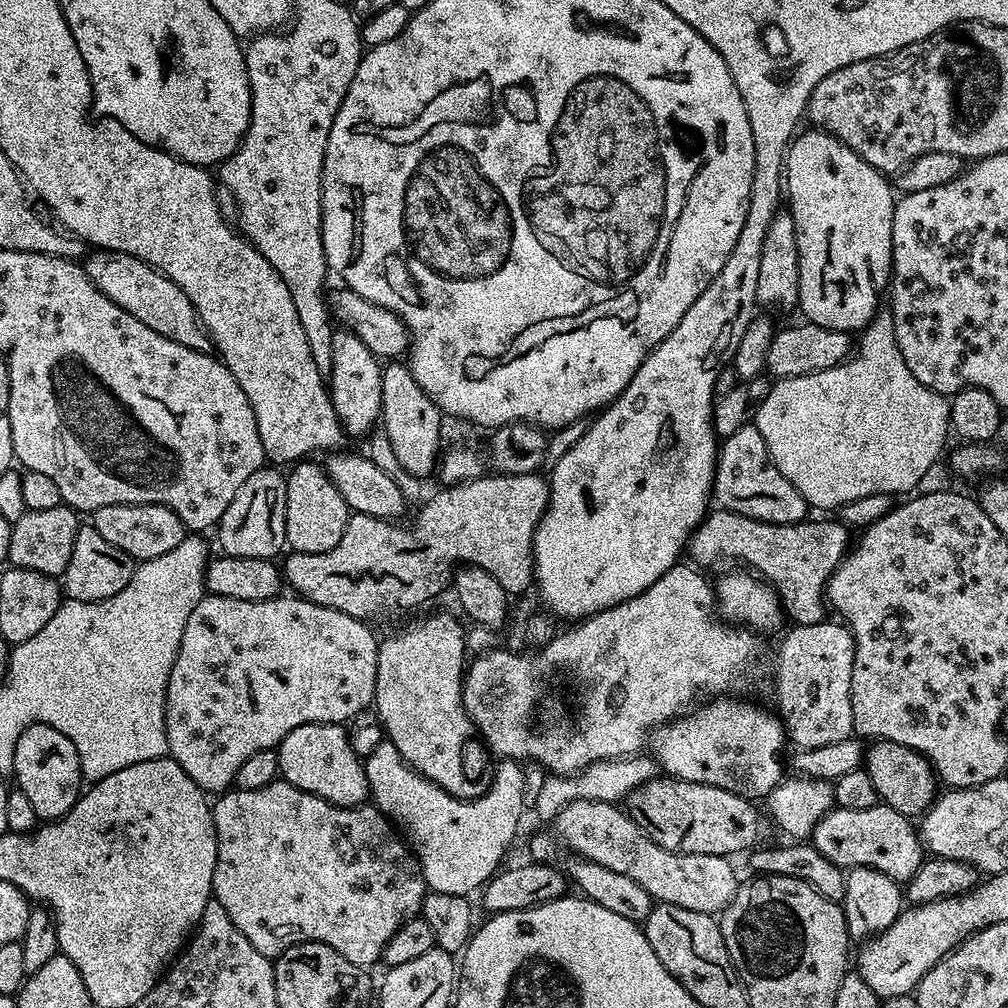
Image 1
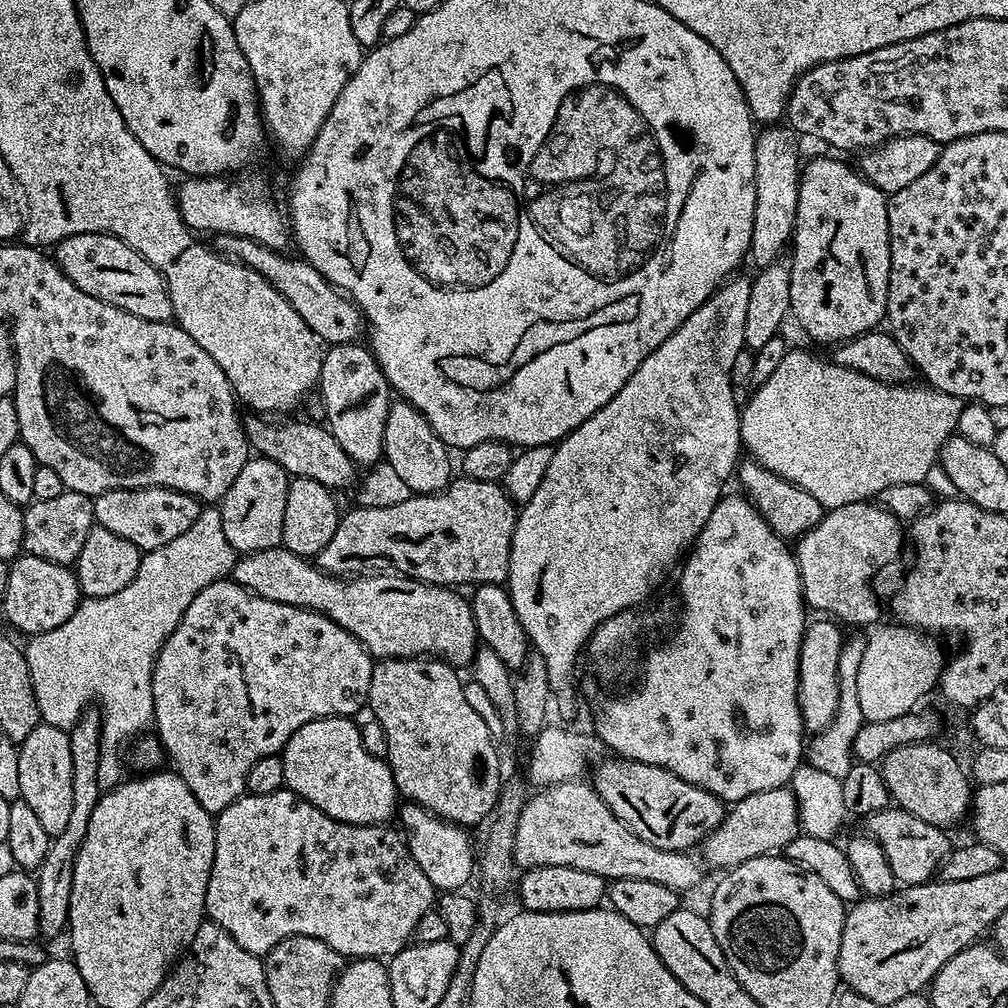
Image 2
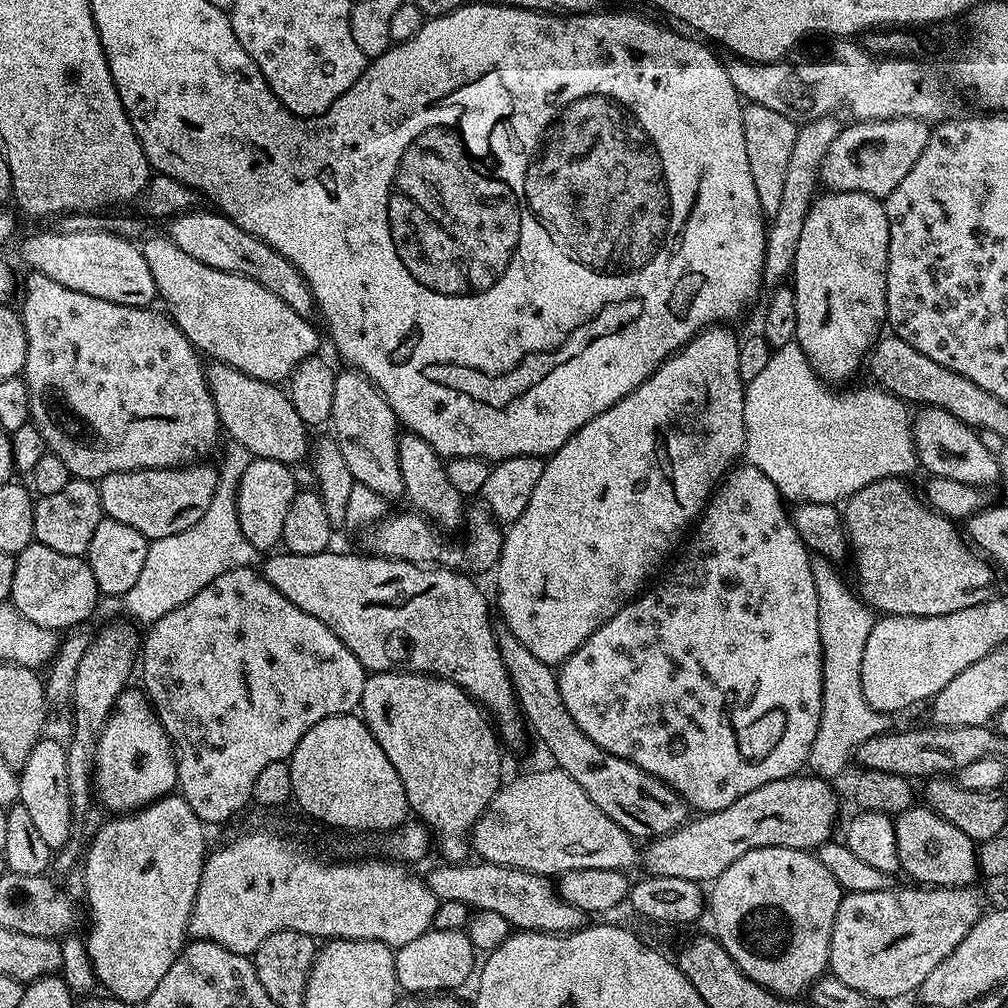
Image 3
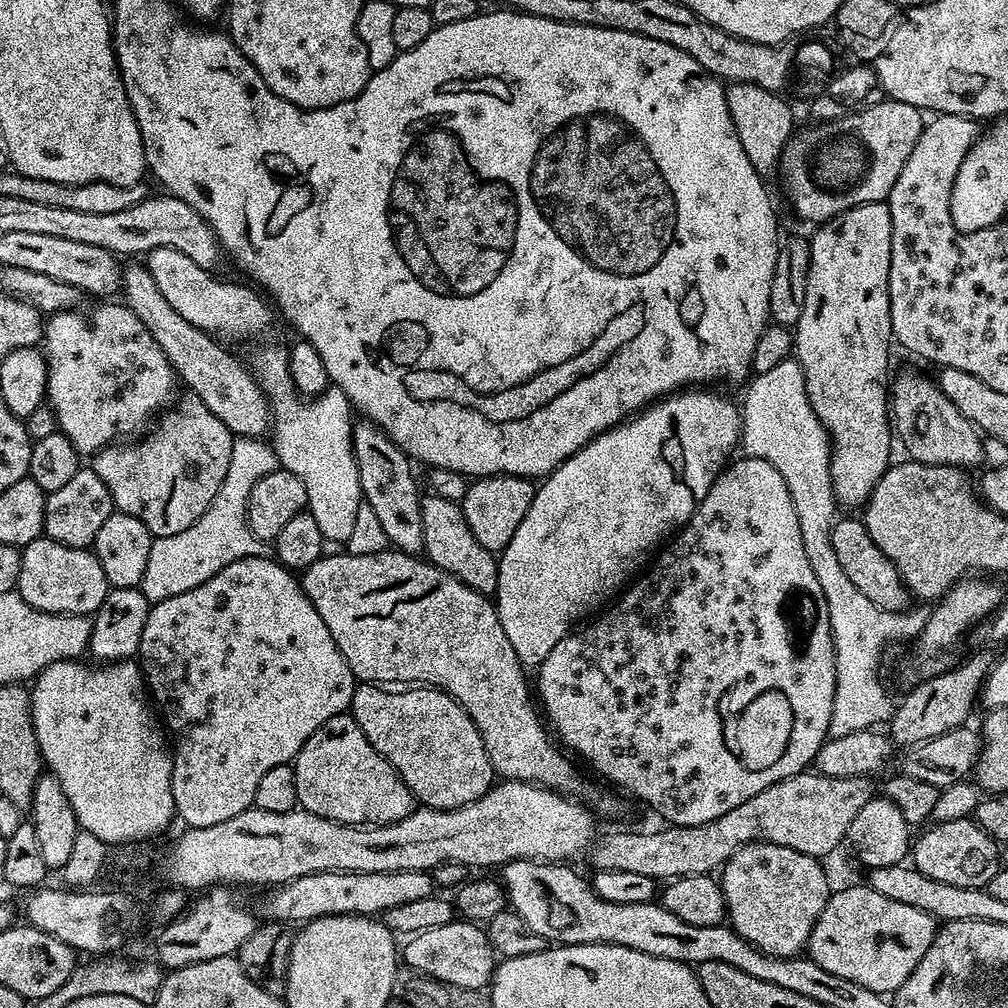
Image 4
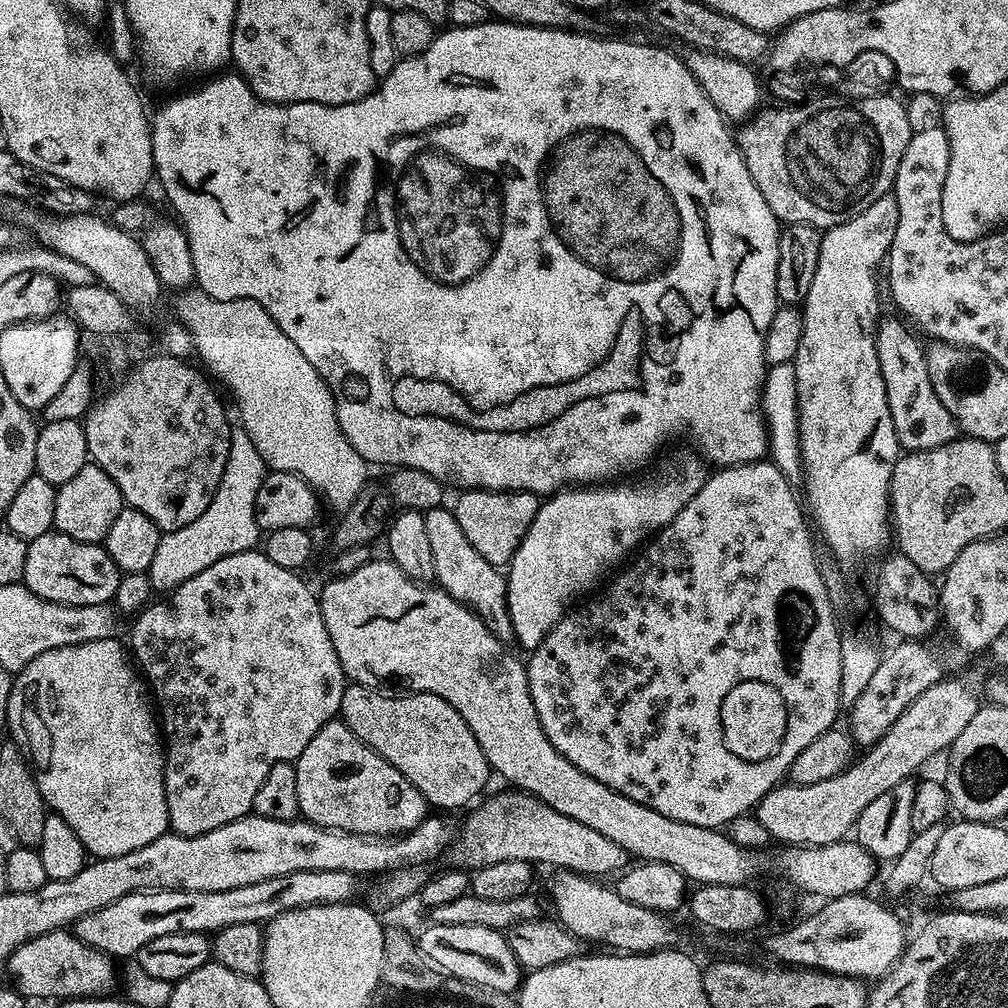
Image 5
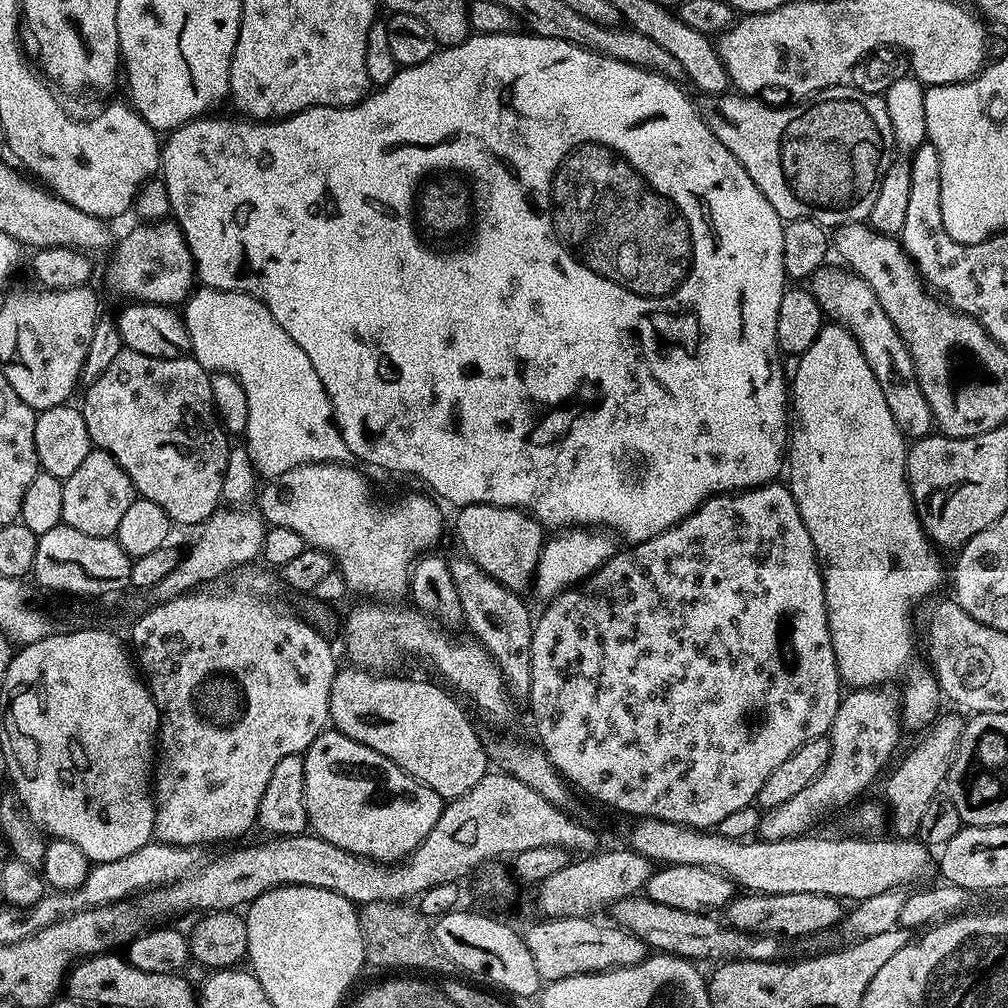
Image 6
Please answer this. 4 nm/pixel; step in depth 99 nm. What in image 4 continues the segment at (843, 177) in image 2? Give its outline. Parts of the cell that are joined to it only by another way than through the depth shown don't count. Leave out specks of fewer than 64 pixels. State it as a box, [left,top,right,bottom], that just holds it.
[794,202,894,506]

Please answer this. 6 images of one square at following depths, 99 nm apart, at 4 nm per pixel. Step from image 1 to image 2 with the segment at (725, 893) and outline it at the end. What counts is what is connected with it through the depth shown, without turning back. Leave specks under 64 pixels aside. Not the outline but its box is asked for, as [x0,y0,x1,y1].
[514,779,701,894]

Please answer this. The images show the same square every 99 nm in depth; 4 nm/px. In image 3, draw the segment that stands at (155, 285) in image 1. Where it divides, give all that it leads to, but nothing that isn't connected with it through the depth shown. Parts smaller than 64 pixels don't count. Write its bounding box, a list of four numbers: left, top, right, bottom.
[24,232,157,308]

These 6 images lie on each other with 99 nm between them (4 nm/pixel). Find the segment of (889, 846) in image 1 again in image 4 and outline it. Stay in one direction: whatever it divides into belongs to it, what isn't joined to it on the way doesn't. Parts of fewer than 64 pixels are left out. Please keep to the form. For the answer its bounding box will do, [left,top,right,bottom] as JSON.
[910,819,1002,889]

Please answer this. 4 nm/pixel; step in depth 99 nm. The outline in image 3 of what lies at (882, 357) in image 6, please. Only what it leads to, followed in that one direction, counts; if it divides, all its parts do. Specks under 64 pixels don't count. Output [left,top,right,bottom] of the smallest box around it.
[912,407,1001,489]

